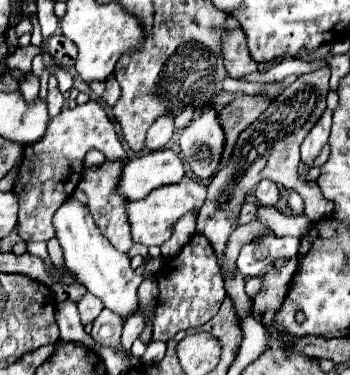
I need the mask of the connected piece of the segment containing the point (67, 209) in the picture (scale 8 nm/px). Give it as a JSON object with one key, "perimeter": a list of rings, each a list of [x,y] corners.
{"perimeter":[[[73,196],[67,198],[53,216],[53,228],[55,228],[55,238],[59,240],[59,244],[63,248],[65,266],[77,276],[77,282],[81,282],[91,294],[95,294],[105,304],[105,308],[117,312],[119,316],[129,316],[139,310],[137,288],[143,282],[143,277],[146,279],[153,275],[137,276],[133,272],[129,256],[117,252],[109,244],[109,240],[105,240],[105,236],[99,232],[97,224],[93,222],[93,216],[89,214],[89,208],[85,204],[81,204]]]}

